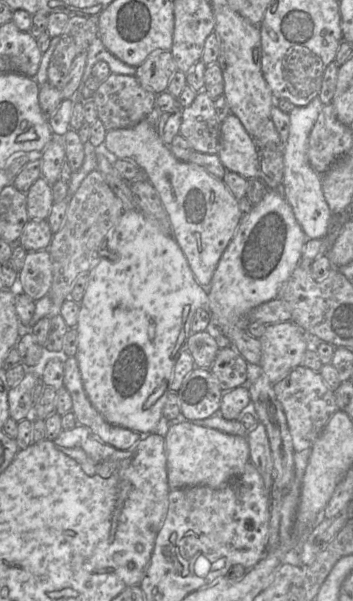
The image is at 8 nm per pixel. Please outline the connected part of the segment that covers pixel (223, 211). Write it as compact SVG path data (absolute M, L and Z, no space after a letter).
M147 119L131 128L107 131L102 150L113 159L131 160L142 170L145 178L159 194L172 226L172 236L184 253L196 281L202 287L208 288L218 262L241 222L238 200L224 181L212 176L199 165L177 159L171 153L169 145L160 139L156 127Z

